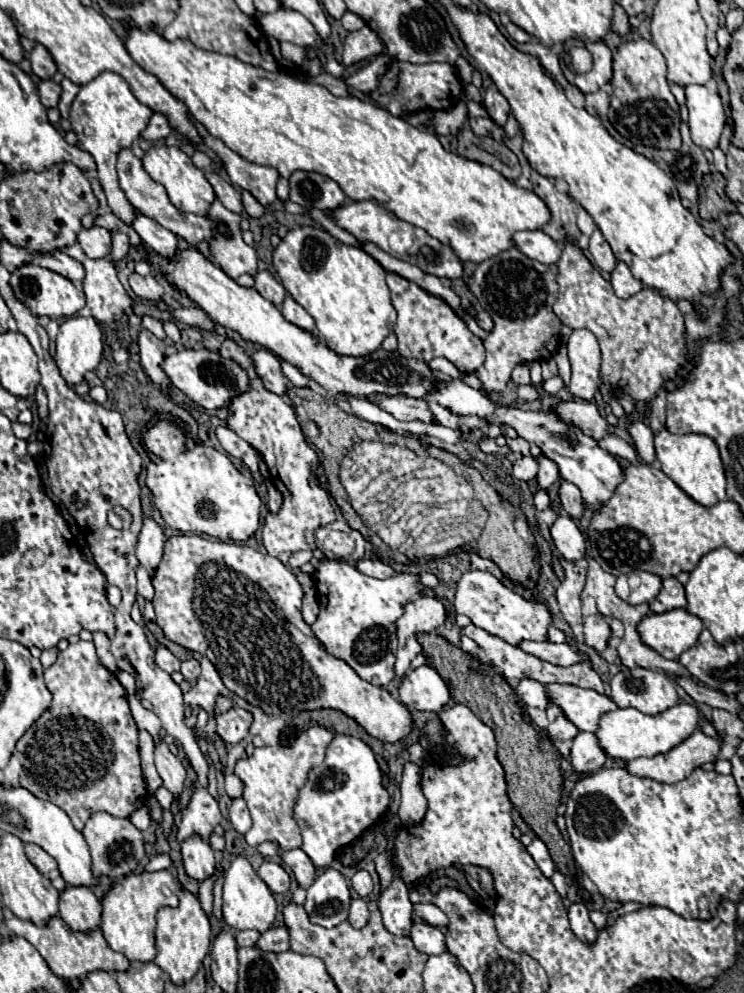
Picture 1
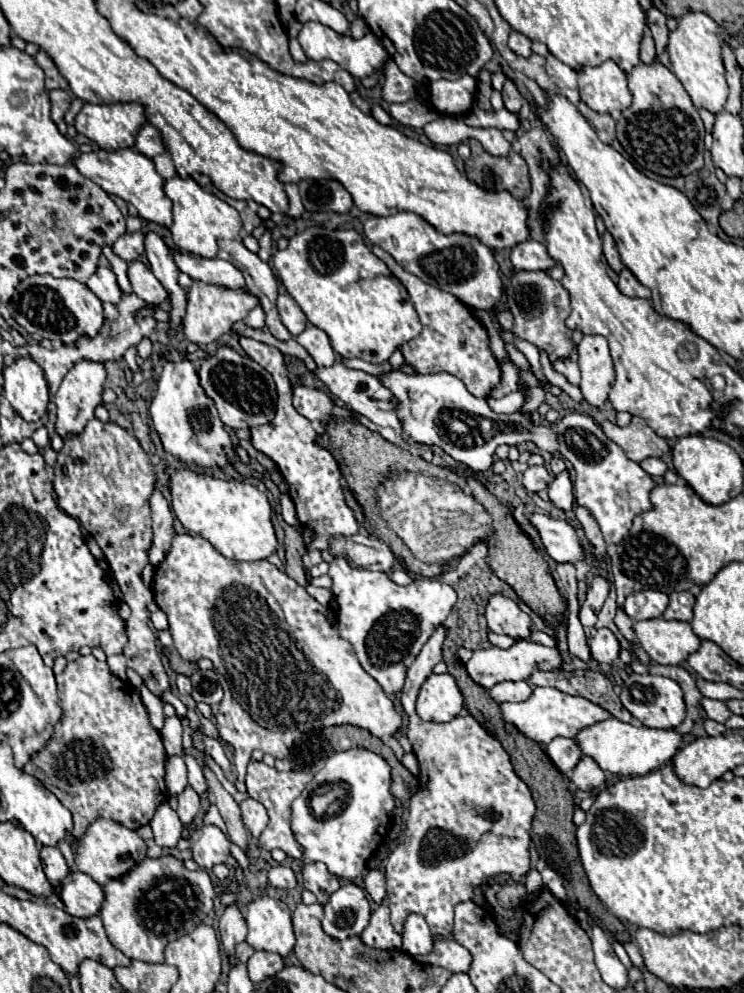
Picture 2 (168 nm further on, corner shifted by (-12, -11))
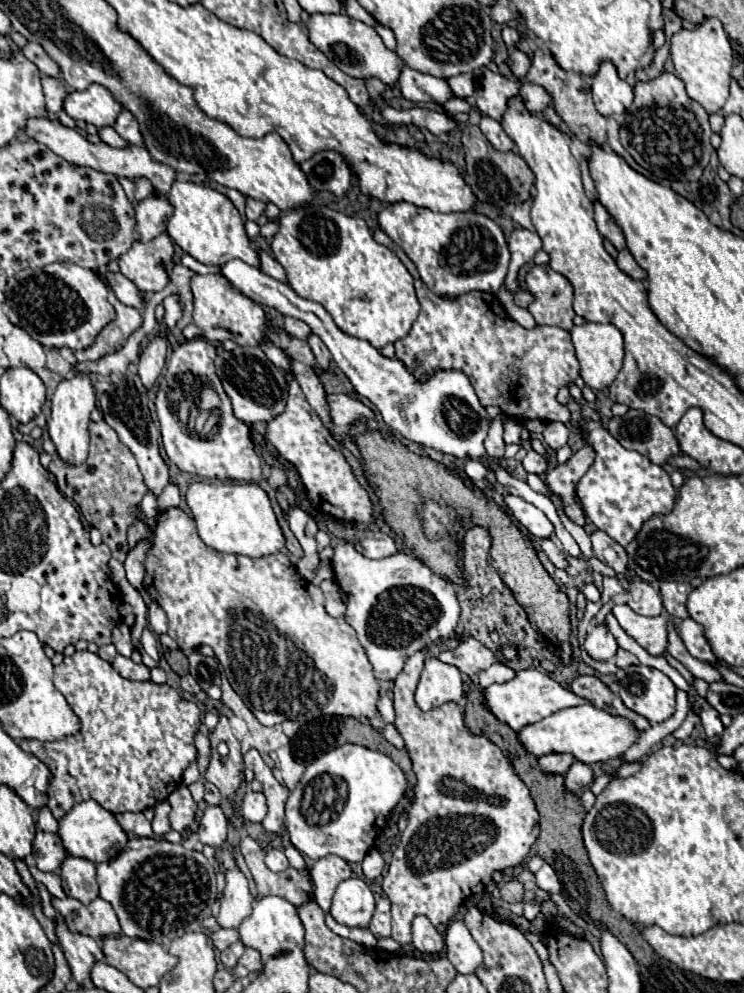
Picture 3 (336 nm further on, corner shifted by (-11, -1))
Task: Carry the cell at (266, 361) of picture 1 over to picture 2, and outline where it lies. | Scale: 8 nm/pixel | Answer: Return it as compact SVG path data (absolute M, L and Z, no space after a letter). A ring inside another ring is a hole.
M303 384L293 386L293 406L297 408L299 414L303 414L305 418L309 418L311 422L317 420L323 426L331 420L335 404L333 398L321 390L313 390L307 388Z

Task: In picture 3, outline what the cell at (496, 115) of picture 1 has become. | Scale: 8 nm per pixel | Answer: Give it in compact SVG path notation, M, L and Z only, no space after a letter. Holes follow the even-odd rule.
M512 50L510 56L508 56L508 66L510 66L510 70L512 70L512 76L522 82L522 80L526 78L528 68L530 68L530 60L528 60L528 56L522 54L520 50Z

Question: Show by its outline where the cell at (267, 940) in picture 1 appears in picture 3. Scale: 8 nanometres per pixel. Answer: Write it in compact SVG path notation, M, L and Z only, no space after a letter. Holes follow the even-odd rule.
M246 948L244 954L242 954L242 958L240 958L240 962L238 962L238 966L232 970L232 974L246 976L250 972L260 972L262 966L264 966L264 962L262 962L260 952L254 950L254 948Z

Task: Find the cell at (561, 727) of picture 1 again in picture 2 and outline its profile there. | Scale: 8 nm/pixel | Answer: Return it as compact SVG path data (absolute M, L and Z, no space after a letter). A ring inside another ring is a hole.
M555 738L545 746L545 754L549 756L551 764L561 772L571 772L577 762L581 760L581 750L571 738Z

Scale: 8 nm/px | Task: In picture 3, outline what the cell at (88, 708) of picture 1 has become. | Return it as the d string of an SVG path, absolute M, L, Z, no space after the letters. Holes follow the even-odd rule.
M76 650L74 656L64 658L64 662L54 668L54 686L78 716L80 732L54 742L24 742L24 750L42 748L38 756L52 770L48 808L56 820L62 820L76 804L90 798L112 814L152 808L168 798L168 794L182 782L182 772L196 760L198 752L194 748L194 734L200 724L200 708L190 700L182 700L172 686L126 680L110 666L110 662L90 650Z

